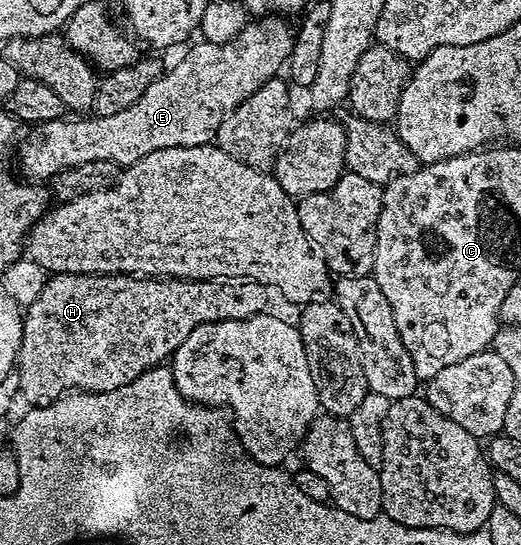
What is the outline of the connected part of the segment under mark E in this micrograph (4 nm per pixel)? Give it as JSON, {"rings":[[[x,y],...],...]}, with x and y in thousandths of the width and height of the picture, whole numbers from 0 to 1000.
{"rings":[[[507,31],[478,40],[457,68],[432,79],[378,75],[347,105],[345,117],[298,145],[250,200],[217,211],[121,217],[75,228],[69,248],[58,250],[54,262],[36,264],[36,305],[40,299],[69,327],[63,330],[92,332],[113,314],[165,303],[165,295],[251,303],[303,273],[407,262],[432,215],[505,152],[532,143],[536,130],[530,128],[551,117],[564,64],[545,51],[545,42],[537,31]]]}

